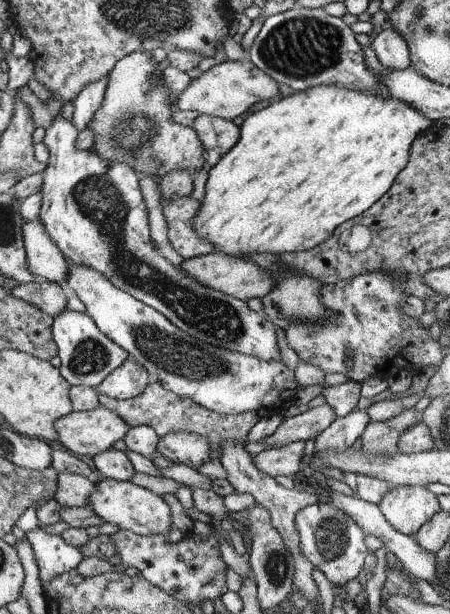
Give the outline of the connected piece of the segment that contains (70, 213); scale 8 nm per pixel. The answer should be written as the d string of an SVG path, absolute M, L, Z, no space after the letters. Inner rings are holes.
M60 115L46 129L43 143L49 149L49 159L42 173L43 193L39 212L40 222L46 228L51 241L58 245L67 260L96 269L123 291L150 305L163 314L174 326L203 343L239 354L253 356L264 362L281 361L276 327L263 313L256 312L251 304L221 293L184 274L180 267L168 262L156 249L150 236L150 223L142 191L140 176L126 163L111 162L95 153L79 151L75 147L78 129L72 120Z

